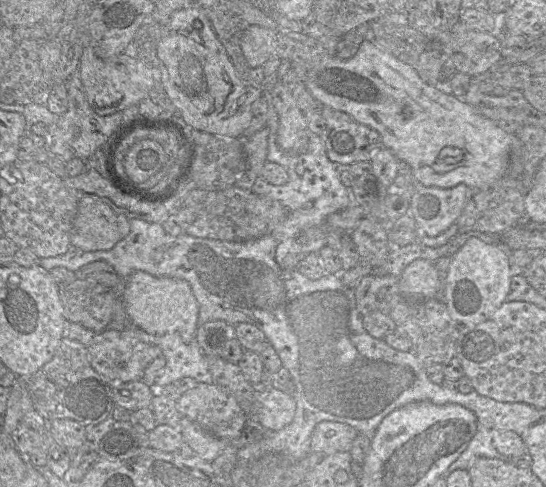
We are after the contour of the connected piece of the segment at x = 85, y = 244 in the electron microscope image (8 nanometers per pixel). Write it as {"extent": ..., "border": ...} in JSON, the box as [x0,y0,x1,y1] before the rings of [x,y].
{"extent":[71,197,130,251],"border":[[[85,197],[78,201],[77,213],[71,230],[71,245],[83,251],[108,250],[126,237],[129,232],[130,222],[125,214],[115,212],[99,199]]]}

